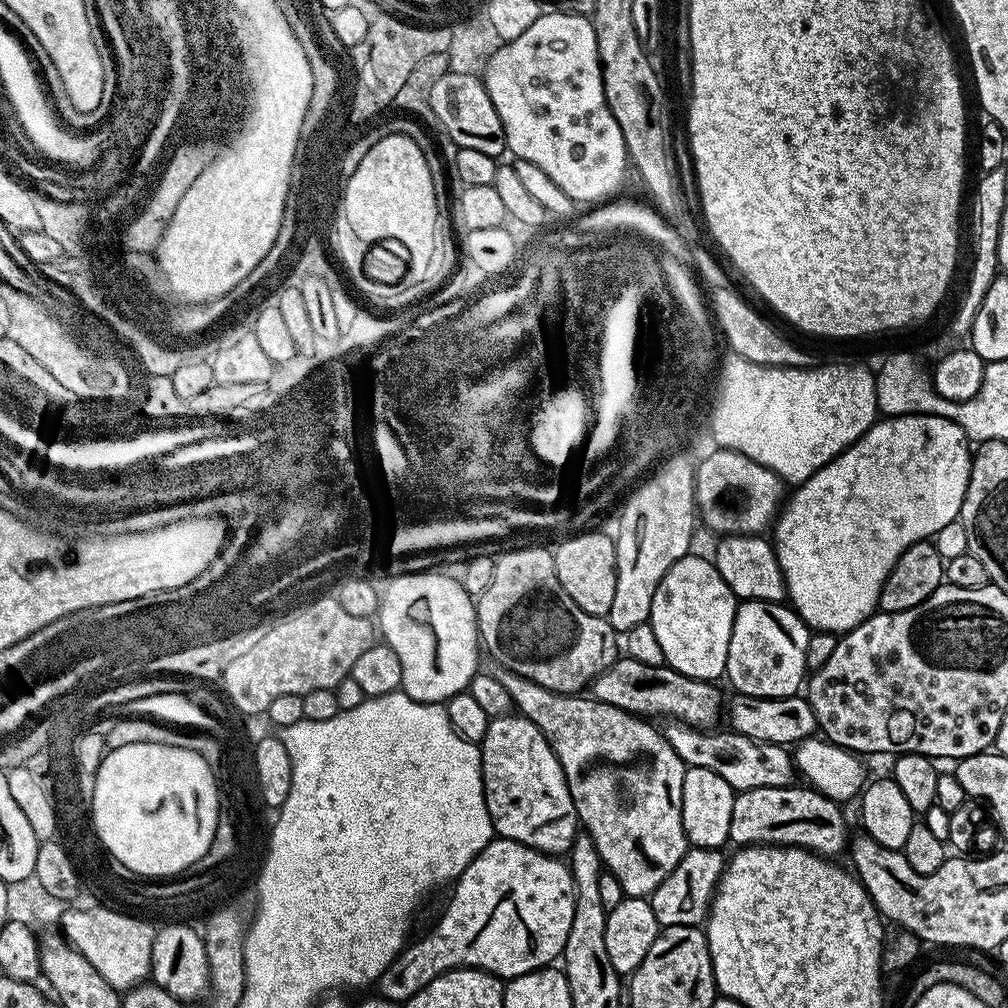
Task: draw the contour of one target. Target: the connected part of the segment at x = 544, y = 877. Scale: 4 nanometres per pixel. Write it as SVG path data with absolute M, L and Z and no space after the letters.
M494 838L480 851L478 858L474 858L474 862L470 862L470 866L466 866L466 870L461 874L460 879L455 881L452 890L452 897L449 898L448 905L445 906L440 921L433 926L432 932L426 933L421 940L413 939L404 951L396 957L396 961L380 975L378 989L380 988L379 995L383 999L392 1000L397 1006L403 1005L410 998L414 998L414 994L418 994L418 990L422 990L430 982L434 982L434 978L438 978L444 972L453 972L455 968L480 968L484 972L489 972L501 978L511 978L533 972L539 968L547 968L563 957L566 938L570 934L570 922L574 922L574 898L576 897L572 870L563 859L548 856L545 852L539 852L530 846L522 846L513 840Z

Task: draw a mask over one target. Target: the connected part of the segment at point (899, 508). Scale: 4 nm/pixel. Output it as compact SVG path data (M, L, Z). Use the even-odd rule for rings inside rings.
M889 416L877 419L872 428L858 442L850 445L842 454L835 456L830 463L822 466L806 482L802 482L783 501L782 507L774 521L774 547L776 557L780 563L780 569L784 575L784 591L787 603L799 616L804 619L809 629L818 632L831 632L843 634L856 628L863 620L868 619L877 611L880 603L880 591L898 558L911 544L917 544L919 540L928 540L935 537L944 526L959 521L962 502L966 498L966 486L970 482L970 470L972 469L973 449L970 447L968 435L954 423L941 416Z

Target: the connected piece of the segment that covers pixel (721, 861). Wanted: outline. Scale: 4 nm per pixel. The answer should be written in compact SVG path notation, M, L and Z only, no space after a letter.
M689 847L684 857L674 866L674 870L654 890L650 903L656 920L663 927L703 925L708 919L708 907L712 905L712 896L716 892L716 884L724 872L726 856L723 851L714 848Z

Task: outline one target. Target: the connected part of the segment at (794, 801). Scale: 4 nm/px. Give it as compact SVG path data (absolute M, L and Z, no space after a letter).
M811 786L798 787L737 791L734 811L730 813L729 841L736 846L779 844L807 848L809 852L829 858L836 858L843 848L845 851L850 831L840 813L841 805Z

